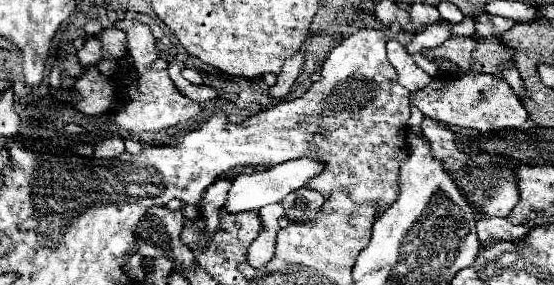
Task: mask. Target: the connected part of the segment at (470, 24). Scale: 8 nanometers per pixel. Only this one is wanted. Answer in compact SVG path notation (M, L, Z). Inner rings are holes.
M467 16L463 22L451 24L451 32L453 34L463 34L463 36L475 36L475 20Z

